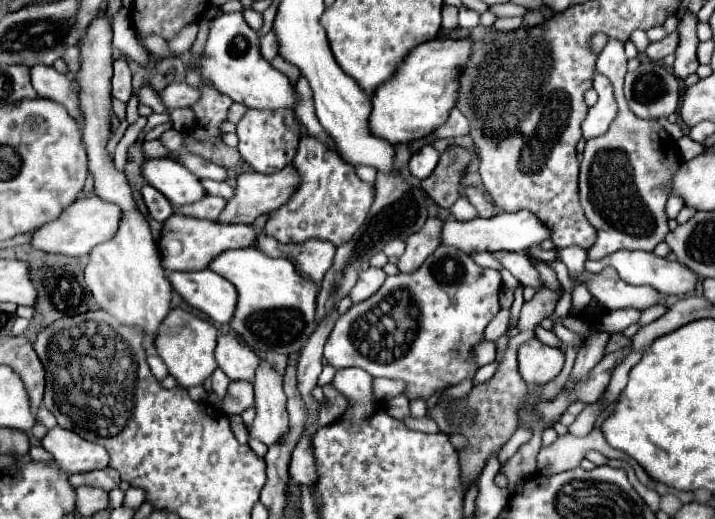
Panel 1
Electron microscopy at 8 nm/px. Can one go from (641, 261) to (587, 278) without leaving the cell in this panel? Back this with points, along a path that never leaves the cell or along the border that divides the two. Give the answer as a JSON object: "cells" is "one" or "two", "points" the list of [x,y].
{"cells":"two","points":[[586,271],[597,273],[606,267],[613,267],[619,273],[621,280],[634,285],[652,286],[657,292],[662,294],[664,299]]}

